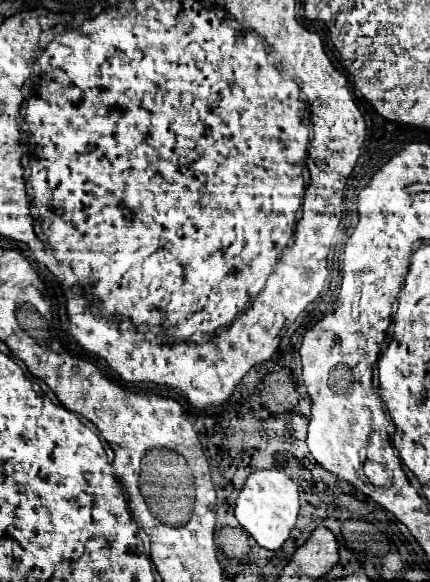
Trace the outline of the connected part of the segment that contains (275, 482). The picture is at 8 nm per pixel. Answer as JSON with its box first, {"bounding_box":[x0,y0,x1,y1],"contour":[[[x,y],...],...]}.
{"bounding_box":[236,471,300,551],"contour":[[[256,471],[246,479],[244,489],[238,493],[236,519],[258,541],[260,547],[276,551],[290,537],[300,509],[298,487],[282,471]]]}

